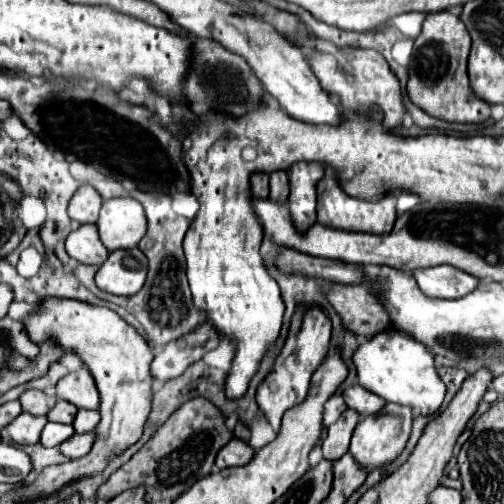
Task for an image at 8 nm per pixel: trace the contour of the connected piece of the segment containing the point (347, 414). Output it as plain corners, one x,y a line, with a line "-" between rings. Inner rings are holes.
352,408
344,410
340,414
340,418
328,428
326,432
326,438
322,442
322,452
324,452
324,458
326,460
332,460
336,462
338,458
342,458
346,452
348,452
348,446
350,446
350,436
352,436
352,430
356,428
356,424
360,422
360,414

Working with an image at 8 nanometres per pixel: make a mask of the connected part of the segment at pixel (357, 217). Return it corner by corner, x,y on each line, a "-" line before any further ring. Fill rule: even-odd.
326,174
318,182
318,220
330,228
370,232
370,234
388,234
396,220
396,198
392,192
382,196
380,200
364,200
364,198
350,196
334,174

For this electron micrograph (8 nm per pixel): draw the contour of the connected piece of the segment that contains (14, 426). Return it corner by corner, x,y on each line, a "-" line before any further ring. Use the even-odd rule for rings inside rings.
22,412
2,432
16,444
34,444
40,440
40,432
46,422
48,422
46,416
38,418
38,416

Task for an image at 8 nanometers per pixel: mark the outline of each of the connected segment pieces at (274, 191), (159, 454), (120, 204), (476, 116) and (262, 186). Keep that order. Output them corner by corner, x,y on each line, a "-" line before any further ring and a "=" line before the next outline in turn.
276,170
270,174
270,194
276,196
276,200
288,198
288,174
286,174
286,170
=
192,398
186,404
182,404
154,434
152,438
124,464
120,466
96,492
98,500
112,500
116,498
120,492
128,490
128,488
138,488
144,486
146,488
146,502
158,502
158,500
174,500
178,498
186,488
190,488
196,480
204,478
210,474
212,466
214,466
214,458
218,454
218,450
232,438
232,432
228,436
228,428
226,428
226,420
220,414
220,410
208,402
206,398
=
108,198
102,202
96,224
102,244
112,252
116,248
132,248
142,240
146,232
146,214
142,204
134,198
=
448,10
428,14
422,24
422,32
414,42
412,64
408,68
410,100
434,118
442,118
448,122
476,122
476,124
486,122
490,118
492,106
480,96
474,96
468,82
468,72
466,80
456,80
464,78
462,72
464,64
468,64
468,52
470,52
470,34
458,16
454,16
=
254,172
250,178
252,194
254,196
268,196
268,174
266,172

